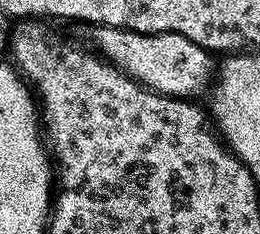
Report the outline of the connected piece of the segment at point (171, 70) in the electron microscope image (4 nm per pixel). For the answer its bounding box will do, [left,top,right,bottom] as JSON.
[91,26,213,100]

